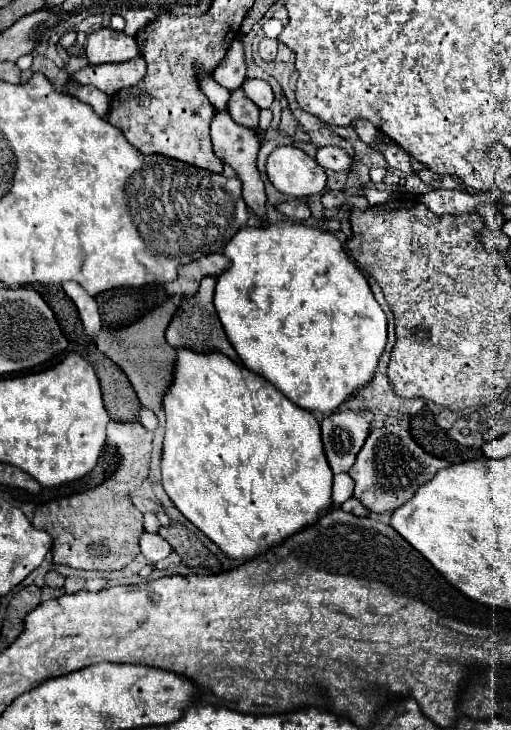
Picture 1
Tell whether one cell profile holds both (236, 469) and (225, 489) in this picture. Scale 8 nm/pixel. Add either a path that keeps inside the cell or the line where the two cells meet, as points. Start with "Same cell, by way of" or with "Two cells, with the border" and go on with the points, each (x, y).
Same cell, by way of (228, 479)

